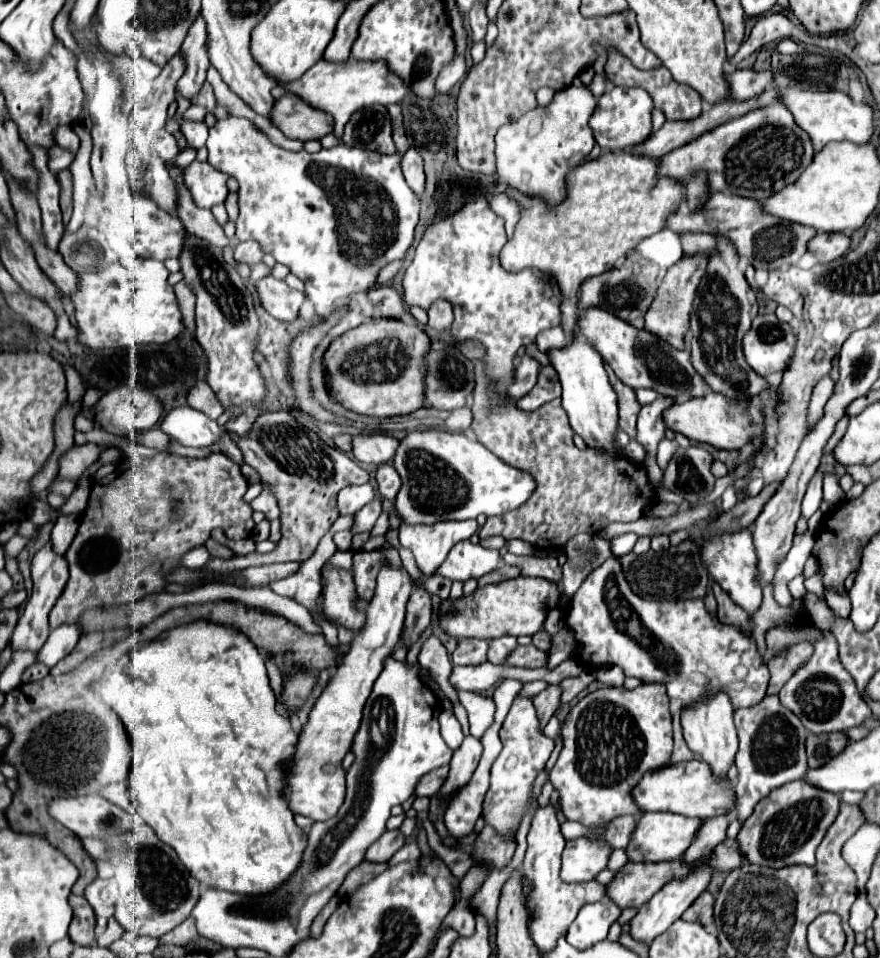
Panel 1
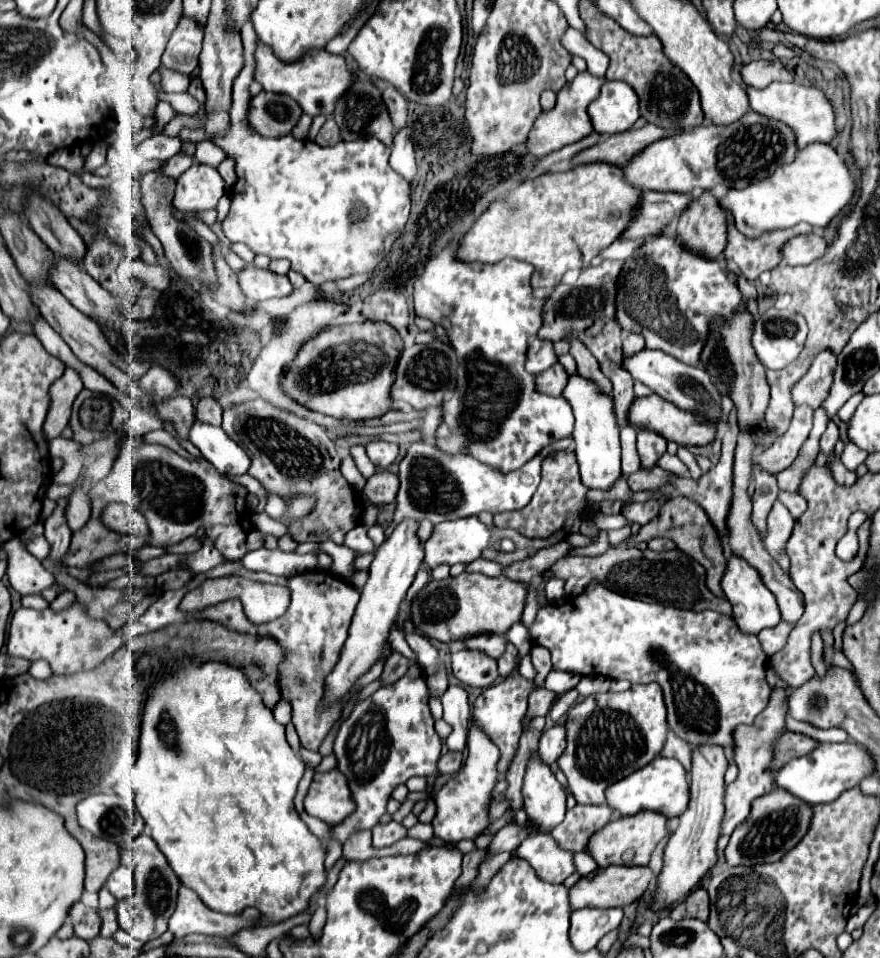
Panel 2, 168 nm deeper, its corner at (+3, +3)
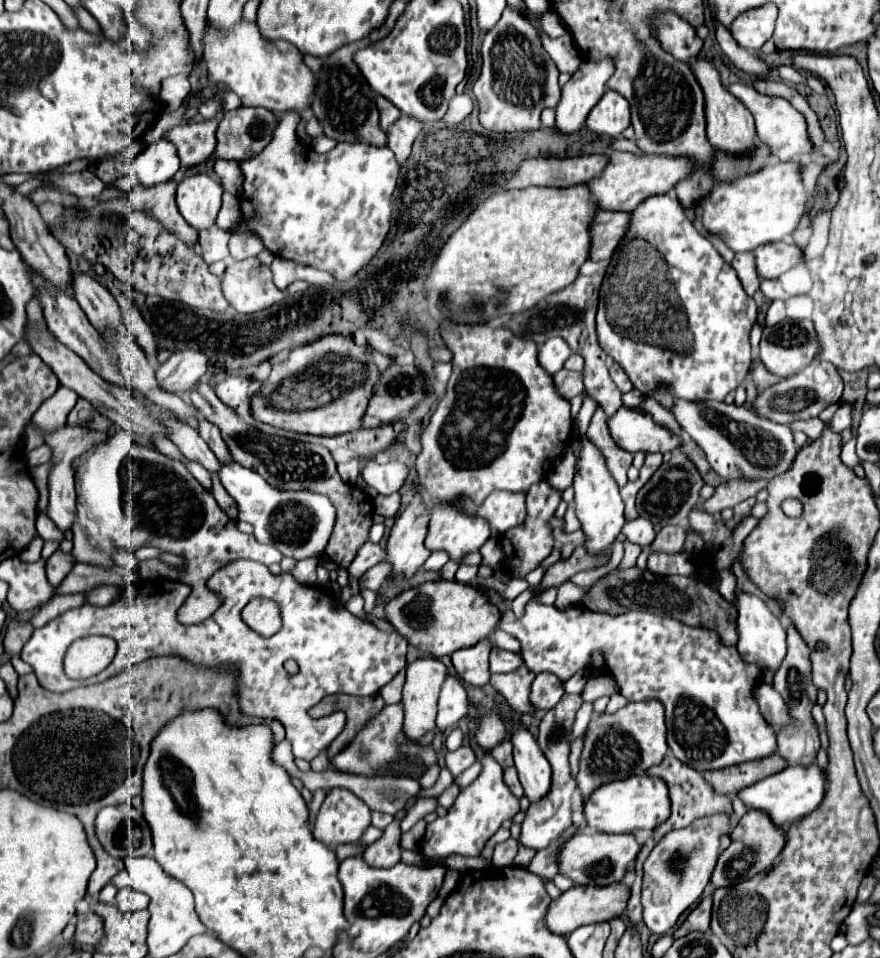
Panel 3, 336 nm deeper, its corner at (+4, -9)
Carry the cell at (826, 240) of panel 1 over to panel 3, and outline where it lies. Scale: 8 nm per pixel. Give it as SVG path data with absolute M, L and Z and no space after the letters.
M786 242L766 244L756 248L754 254L760 278L780 278L786 270L804 264L804 252Z

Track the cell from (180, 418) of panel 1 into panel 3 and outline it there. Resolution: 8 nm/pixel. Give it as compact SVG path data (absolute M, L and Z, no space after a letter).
M220 462L218 470L222 486L238 504L238 520L254 526L254 536L262 544L276 546L284 556L302 560L316 556L326 548L330 532L334 528L334 506L326 496L314 492L282 492L266 484L258 472L238 464Z

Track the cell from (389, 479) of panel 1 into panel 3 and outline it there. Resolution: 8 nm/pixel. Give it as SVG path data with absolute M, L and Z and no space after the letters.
M394 492L390 496L382 496L380 494L380 496L376 496L372 500L372 506L374 506L374 512L380 514L380 516L384 516L384 518L396 516L396 512L400 508L400 494L398 492Z

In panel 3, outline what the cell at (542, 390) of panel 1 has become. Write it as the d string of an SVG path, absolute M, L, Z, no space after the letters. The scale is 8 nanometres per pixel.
M560 370L556 372L554 376L554 386L556 386L556 392L560 396L564 396L566 400L582 394L584 390L584 384L582 384L582 374L580 372L570 372L570 370Z

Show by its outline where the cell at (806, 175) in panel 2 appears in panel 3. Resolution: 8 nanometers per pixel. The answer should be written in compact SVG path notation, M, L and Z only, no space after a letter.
M778 162L734 184L718 182L696 206L698 224L706 232L720 236L734 252L748 252L784 240L800 226L802 218L806 218L814 206L814 194L806 190L802 174L804 166L800 162Z

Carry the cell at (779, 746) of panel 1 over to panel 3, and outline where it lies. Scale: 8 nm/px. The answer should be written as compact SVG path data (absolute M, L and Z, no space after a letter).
M726 812L704 816L694 820L688 828L668 832L650 852L644 862L644 884L642 884L642 906L644 924L650 932L662 936L680 918L680 914L692 906L704 892L710 876L714 872L716 860L720 856L722 836L730 836L734 828L734 818Z

